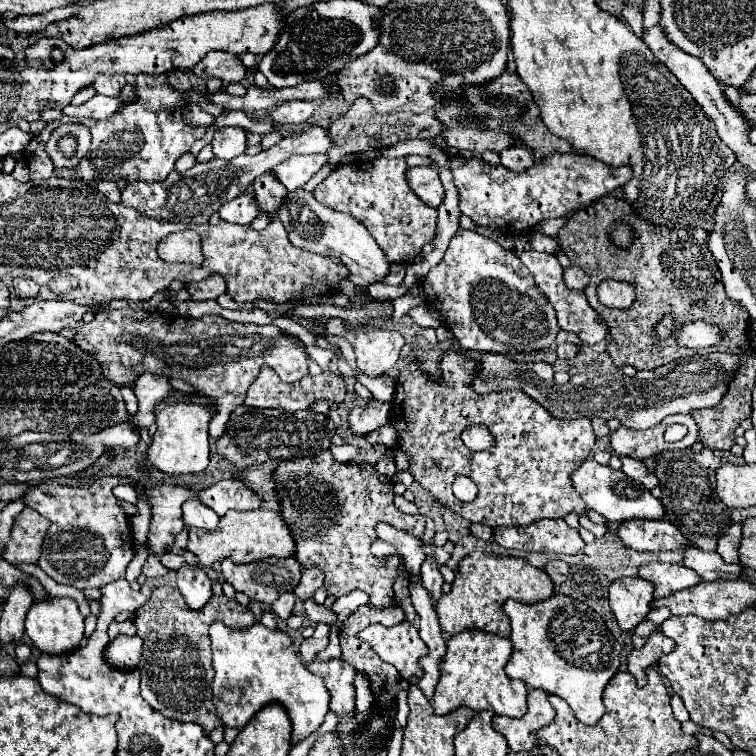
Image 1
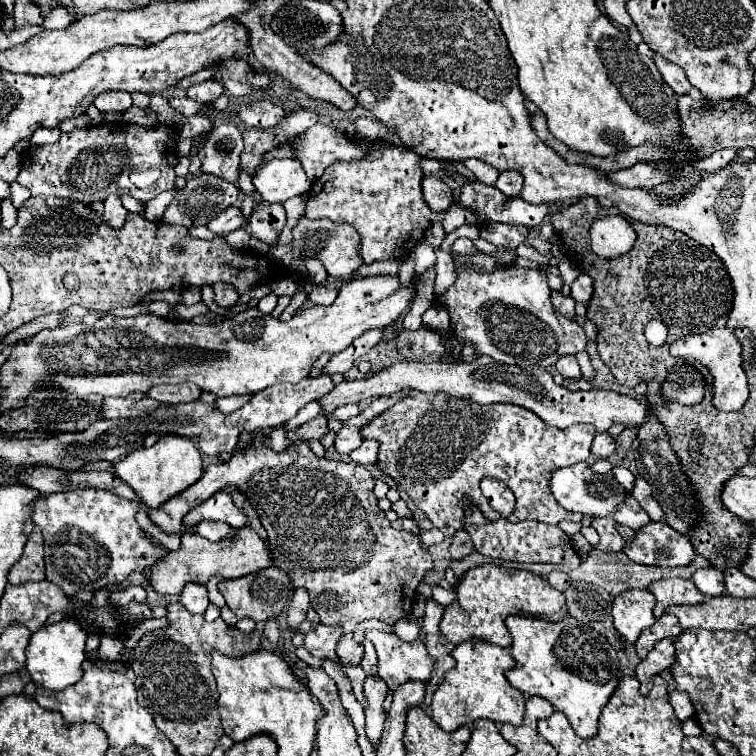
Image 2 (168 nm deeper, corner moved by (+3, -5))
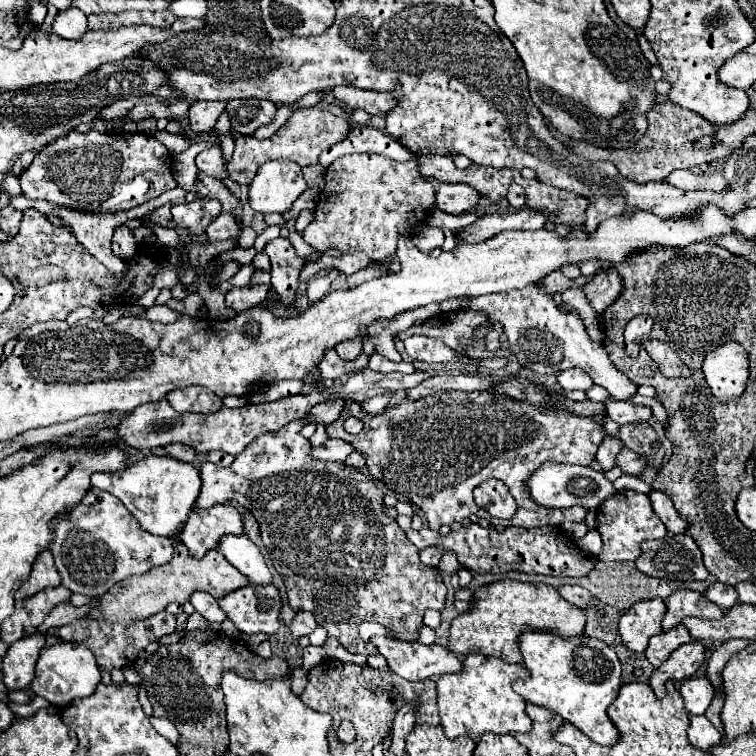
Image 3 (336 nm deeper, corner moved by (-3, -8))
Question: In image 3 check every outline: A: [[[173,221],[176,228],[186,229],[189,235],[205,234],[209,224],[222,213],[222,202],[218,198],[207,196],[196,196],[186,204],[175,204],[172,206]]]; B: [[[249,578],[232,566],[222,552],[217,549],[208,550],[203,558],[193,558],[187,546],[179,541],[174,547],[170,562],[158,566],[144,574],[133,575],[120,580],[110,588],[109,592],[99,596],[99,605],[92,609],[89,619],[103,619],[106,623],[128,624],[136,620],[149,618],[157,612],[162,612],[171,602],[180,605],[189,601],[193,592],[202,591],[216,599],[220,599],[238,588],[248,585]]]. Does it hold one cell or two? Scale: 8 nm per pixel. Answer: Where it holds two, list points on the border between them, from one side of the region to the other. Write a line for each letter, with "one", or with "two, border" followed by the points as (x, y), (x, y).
A: one
B: one

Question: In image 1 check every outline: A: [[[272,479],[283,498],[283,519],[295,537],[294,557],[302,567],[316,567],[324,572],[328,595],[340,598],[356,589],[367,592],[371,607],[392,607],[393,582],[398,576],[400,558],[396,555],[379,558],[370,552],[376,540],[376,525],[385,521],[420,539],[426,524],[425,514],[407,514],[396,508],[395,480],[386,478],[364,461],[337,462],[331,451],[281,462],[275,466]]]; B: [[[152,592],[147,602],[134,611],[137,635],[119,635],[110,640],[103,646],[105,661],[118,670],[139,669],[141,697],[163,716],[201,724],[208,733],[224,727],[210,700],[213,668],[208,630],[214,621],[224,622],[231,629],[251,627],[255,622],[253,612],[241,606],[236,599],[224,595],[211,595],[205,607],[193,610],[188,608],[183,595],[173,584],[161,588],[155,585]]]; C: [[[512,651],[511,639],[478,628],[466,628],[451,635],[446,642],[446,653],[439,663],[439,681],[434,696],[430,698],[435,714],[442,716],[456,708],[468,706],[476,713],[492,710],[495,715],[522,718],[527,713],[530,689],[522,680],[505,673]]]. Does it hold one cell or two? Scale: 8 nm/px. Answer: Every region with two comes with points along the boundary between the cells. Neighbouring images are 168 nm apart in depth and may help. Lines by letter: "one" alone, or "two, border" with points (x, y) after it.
A: one
B: two, border (137, 635), (143, 640), (137, 667)
C: one

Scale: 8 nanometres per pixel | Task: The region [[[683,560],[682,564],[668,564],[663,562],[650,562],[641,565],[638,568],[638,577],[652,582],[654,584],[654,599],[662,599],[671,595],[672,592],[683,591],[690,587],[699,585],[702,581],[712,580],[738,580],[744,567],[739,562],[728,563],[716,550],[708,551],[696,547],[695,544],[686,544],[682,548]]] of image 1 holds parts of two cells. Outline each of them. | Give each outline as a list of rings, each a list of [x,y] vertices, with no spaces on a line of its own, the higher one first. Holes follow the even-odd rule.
[[[687,543],[682,551],[683,565],[691,568],[702,581],[738,580],[741,572],[744,571],[741,563],[728,563],[716,550],[702,550],[695,544]]]
[[[650,562],[638,568],[638,577],[654,584],[654,599],[662,599],[702,582],[700,576],[683,563]]]

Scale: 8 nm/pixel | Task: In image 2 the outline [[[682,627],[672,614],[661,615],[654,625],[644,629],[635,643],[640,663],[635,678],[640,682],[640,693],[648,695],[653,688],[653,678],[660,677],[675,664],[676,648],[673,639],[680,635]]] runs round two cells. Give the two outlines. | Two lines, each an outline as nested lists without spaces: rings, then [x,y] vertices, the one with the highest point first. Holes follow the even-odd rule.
[[[672,614],[661,615],[654,625],[644,629],[635,643],[636,654],[641,659],[646,658],[649,651],[654,649],[659,641],[674,639],[680,635],[682,627],[677,618]]]
[[[673,639],[659,641],[646,658],[641,659],[636,667],[635,678],[640,682],[640,693],[648,695],[653,688],[653,678],[660,677],[666,669],[675,664],[676,648]]]

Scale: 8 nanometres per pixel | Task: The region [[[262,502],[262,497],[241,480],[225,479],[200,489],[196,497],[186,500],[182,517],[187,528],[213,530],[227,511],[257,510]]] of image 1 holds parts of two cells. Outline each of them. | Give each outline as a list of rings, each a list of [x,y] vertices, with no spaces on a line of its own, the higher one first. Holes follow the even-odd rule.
[[[221,480],[215,484],[200,489],[196,496],[200,503],[208,506],[219,517],[225,516],[227,511],[250,511],[257,510],[263,502],[262,497],[257,495],[241,480]]]
[[[197,497],[186,500],[182,505],[182,517],[187,528],[213,530],[219,525],[219,515],[200,503]]]

